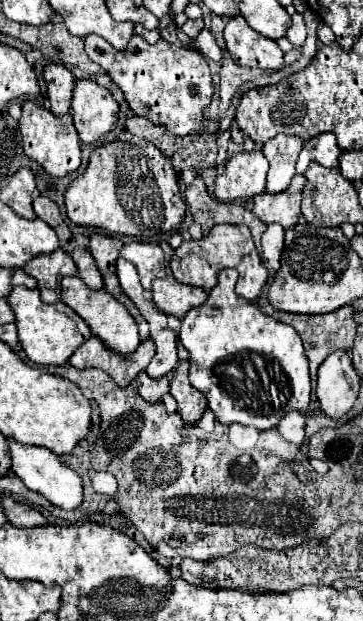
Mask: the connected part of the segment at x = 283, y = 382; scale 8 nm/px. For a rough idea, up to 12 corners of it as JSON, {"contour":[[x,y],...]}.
{"contour":[[223,269],[179,339],[217,421],[307,411],[297,331]]}

